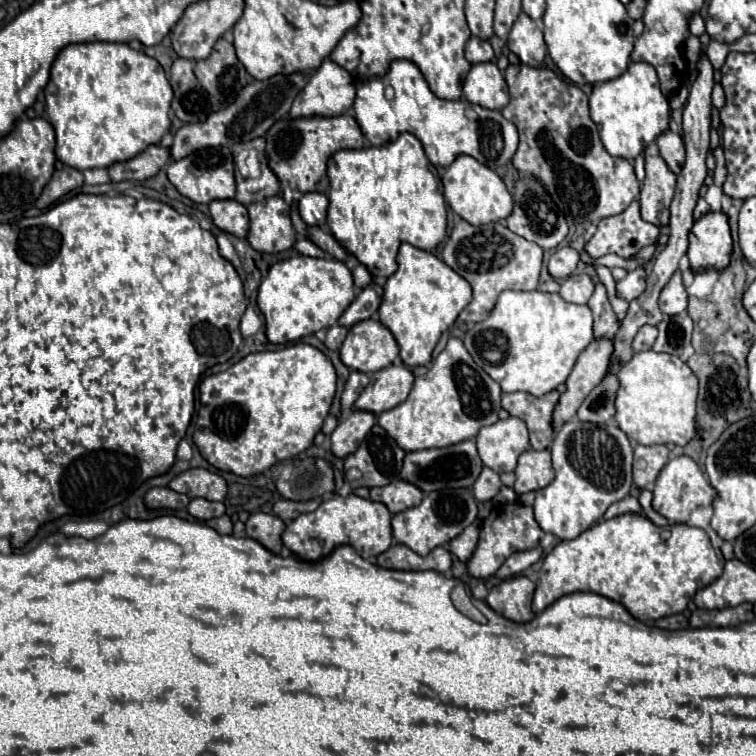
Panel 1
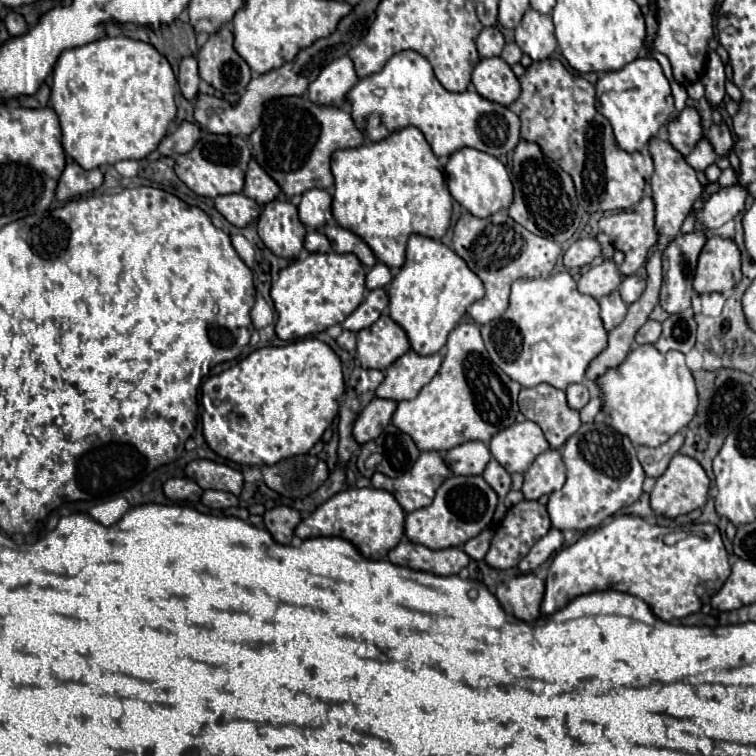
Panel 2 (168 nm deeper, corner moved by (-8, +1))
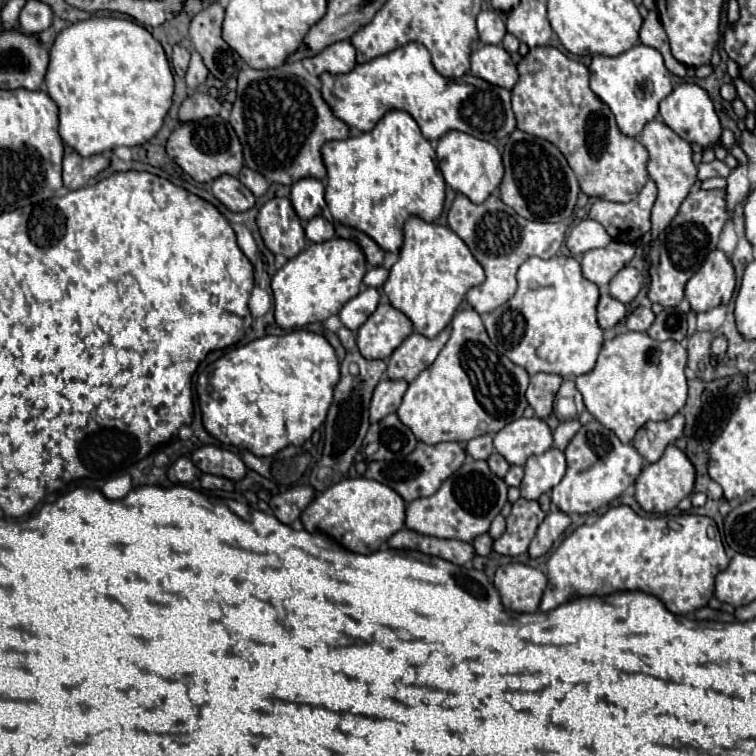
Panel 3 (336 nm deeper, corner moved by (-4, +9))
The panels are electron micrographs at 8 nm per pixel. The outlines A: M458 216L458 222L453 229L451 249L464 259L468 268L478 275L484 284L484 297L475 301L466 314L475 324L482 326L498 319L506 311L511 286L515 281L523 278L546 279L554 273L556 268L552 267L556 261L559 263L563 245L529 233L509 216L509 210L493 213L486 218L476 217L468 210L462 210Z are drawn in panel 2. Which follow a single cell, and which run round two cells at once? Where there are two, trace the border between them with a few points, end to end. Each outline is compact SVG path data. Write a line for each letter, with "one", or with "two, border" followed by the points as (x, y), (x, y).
A: one

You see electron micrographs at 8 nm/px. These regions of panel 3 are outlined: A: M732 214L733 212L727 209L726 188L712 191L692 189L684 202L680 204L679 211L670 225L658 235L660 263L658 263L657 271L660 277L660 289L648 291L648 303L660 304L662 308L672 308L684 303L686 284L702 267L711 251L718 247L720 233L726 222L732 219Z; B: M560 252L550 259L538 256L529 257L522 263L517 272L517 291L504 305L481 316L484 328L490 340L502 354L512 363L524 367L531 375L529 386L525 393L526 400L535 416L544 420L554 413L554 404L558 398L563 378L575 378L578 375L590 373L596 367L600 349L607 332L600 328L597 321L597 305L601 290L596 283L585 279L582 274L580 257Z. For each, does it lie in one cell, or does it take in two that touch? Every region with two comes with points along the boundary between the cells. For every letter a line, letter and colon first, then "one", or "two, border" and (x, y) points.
A: one
B: two, border (531, 376), (535, 372), (554, 372), (562, 378)

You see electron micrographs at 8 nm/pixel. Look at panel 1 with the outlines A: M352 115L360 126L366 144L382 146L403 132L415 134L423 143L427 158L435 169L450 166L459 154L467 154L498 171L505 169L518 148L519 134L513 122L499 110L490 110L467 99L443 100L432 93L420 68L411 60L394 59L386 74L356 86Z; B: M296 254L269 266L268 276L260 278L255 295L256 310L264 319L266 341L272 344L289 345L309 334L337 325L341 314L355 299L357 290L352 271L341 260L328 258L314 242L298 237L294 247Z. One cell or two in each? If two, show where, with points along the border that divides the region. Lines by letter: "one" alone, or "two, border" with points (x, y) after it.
A: one
B: two, border (296, 254), (312, 255), (327, 257)

